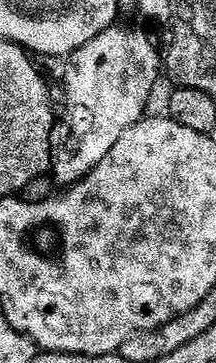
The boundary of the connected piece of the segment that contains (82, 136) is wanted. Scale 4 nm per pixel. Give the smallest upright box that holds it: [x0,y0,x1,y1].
[50,25,161,189]

